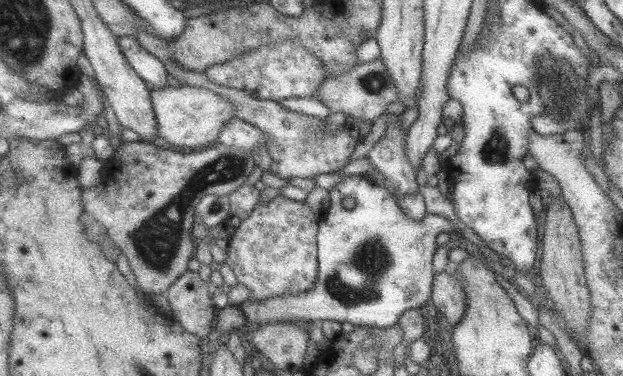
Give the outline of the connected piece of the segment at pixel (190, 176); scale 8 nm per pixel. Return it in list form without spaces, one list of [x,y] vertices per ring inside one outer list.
[[[138,140],[134,142],[121,141],[119,146],[119,156],[111,158],[109,162],[103,164],[103,174],[101,174],[101,182],[97,183],[95,186],[89,188],[82,187],[82,206],[85,213],[93,217],[101,226],[103,226],[109,236],[109,238],[114,242],[115,246],[123,253],[127,259],[128,265],[130,266],[133,276],[138,288],[150,297],[152,295],[163,294],[183,272],[187,269],[187,262],[194,256],[195,250],[195,240],[193,239],[190,231],[194,222],[194,208],[196,204],[207,194],[217,194],[228,195],[232,190],[235,190],[238,186],[249,184],[247,176],[251,174],[254,168],[254,161],[252,160],[251,153],[243,153],[242,151],[237,151],[237,148],[229,148],[229,146],[223,146],[222,144],[216,143],[215,145],[205,146],[199,148],[194,152],[189,152],[189,154],[181,154],[178,150],[172,147],[164,147],[163,145],[156,145],[153,142],[144,142],[143,140]]]

